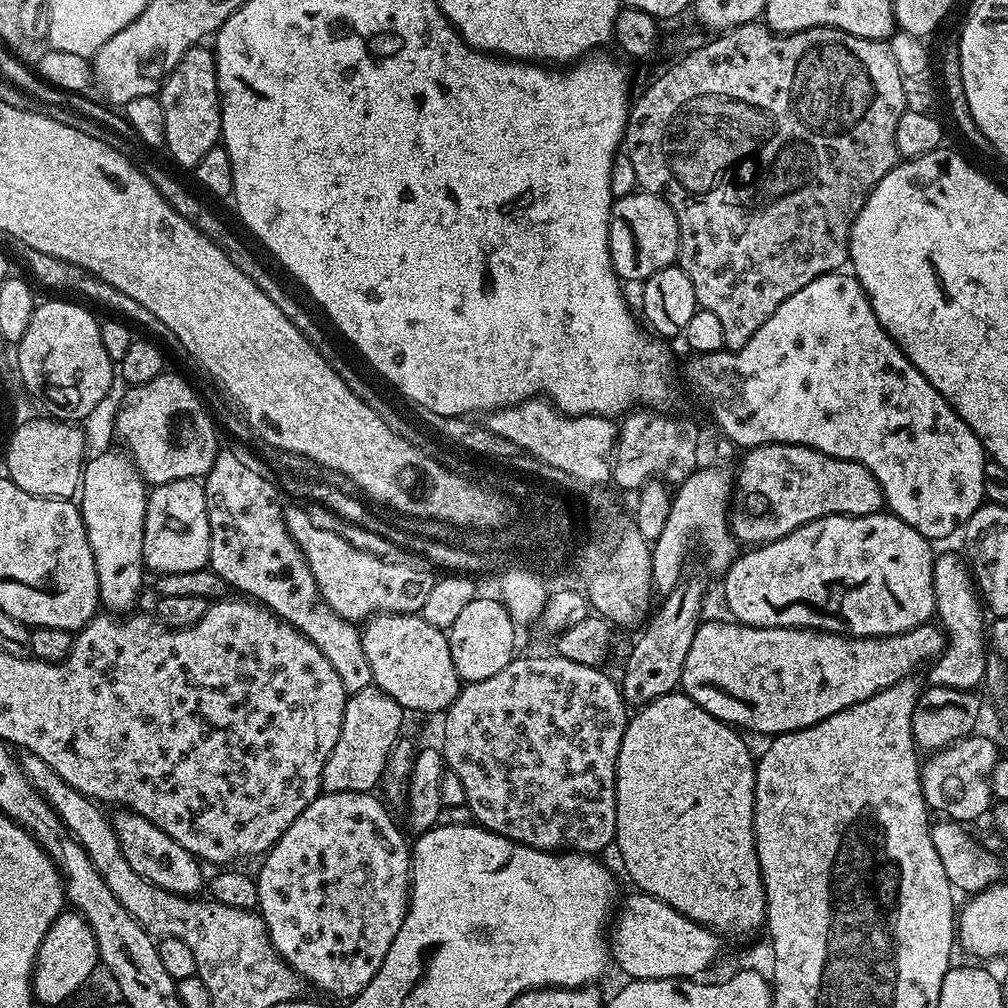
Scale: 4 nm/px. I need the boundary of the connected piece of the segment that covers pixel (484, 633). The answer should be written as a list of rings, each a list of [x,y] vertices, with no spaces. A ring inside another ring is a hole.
[[[477,595],[458,614],[457,621],[447,631],[452,663],[463,683],[490,678],[504,670],[516,656],[516,625],[501,601],[492,596]]]

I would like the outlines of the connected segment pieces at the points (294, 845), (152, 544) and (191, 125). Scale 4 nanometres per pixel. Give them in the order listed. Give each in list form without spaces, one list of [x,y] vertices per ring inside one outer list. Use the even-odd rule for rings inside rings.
[[[324,792],[316,797],[294,822],[278,838],[278,842],[268,849],[263,857],[264,865],[260,873],[255,873],[254,879],[258,886],[258,911],[260,917],[266,922],[266,930],[274,950],[280,955],[292,969],[299,974],[301,980],[312,984],[320,992],[328,996],[341,996],[344,1002],[357,996],[366,985],[378,974],[390,946],[394,942],[394,934],[404,921],[404,915],[408,912],[408,898],[410,895],[410,844],[404,841],[398,825],[392,821],[390,813],[384,809],[385,801],[379,795],[372,792]]]
[[[175,480],[165,484],[157,484],[148,493],[148,505],[146,506],[146,522],[144,523],[144,567],[156,571],[156,574],[169,572],[178,574],[186,570],[198,570],[208,564],[208,555],[210,554],[210,522],[206,514],[206,498],[204,497],[204,485],[200,480]]]
[[[197,46],[186,50],[174,66],[172,73],[164,79],[163,86],[158,93],[160,105],[162,106],[162,118],[166,118],[166,130],[164,131],[164,148],[172,155],[172,160],[176,164],[188,170],[194,170],[198,162],[202,162],[211,148],[217,147],[221,143],[220,127],[222,118],[220,117],[220,91],[218,90],[218,78],[216,77],[216,53],[211,47]]]

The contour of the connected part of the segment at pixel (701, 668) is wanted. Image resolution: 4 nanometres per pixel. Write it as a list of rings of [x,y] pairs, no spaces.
[[[731,619],[708,620],[701,623],[700,628],[694,634],[694,642],[690,642],[690,650],[686,654],[686,662],[682,666],[682,678],[680,688],[684,695],[689,696],[702,710],[706,710],[714,718],[718,718],[724,724],[730,724],[737,730],[748,732],[797,732],[803,728],[814,726],[890,686],[894,686],[899,680],[909,679],[912,672],[919,664],[927,665],[935,661],[946,645],[945,634],[935,623],[929,622],[918,626],[914,630],[906,630],[902,634],[893,636],[839,636],[836,632],[815,632],[812,628],[755,628],[749,624],[733,622]]]

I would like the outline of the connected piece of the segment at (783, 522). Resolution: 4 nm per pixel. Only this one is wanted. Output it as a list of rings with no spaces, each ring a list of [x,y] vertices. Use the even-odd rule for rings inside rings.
[[[763,444],[743,453],[740,473],[734,476],[734,503],[730,508],[732,535],[744,546],[769,544],[823,516],[869,516],[885,507],[882,486],[858,462],[834,458],[797,444]]]

